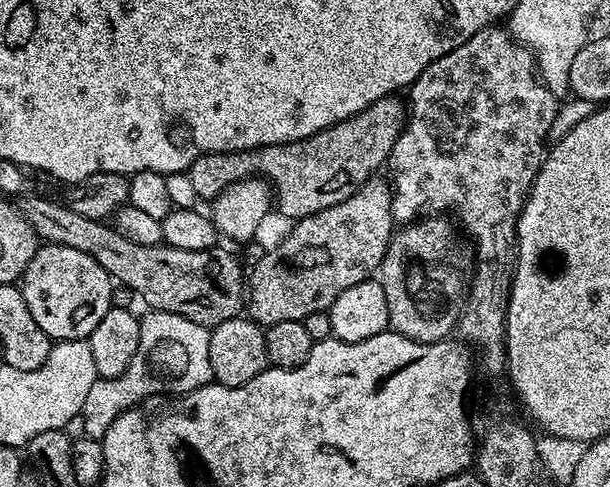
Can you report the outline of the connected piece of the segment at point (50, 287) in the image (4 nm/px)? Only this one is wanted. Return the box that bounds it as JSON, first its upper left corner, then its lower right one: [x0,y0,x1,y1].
[20,245,112,340]

